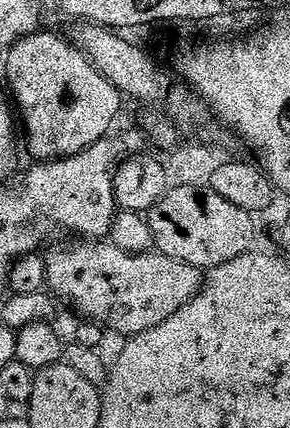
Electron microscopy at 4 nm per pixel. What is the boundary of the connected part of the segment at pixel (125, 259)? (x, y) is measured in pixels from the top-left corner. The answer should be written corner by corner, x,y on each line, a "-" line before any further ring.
63,239
55,244
45,253
46,288
60,302
68,301
77,312
84,313
84,318
96,323
106,323
108,326
111,324
117,332
127,333
126,335
144,333
165,323
169,315
177,315
177,311
181,311
181,307
185,307
185,303
192,301
199,293
205,280
204,270
189,263
181,263
177,259
169,259
158,251
126,253
103,239

